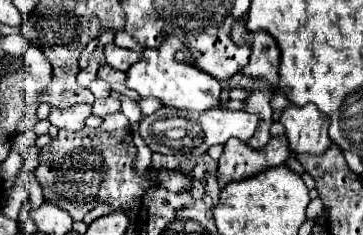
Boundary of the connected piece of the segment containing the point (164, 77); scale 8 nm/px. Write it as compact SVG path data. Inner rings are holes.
M167 36L165 44L157 50L145 50L143 58L139 62L135 62L129 72L127 72L127 88L135 90L141 98L157 98L163 106L171 106L171 108L179 108L179 110L195 110L195 112L203 112L203 110L211 110L219 106L219 94L221 94L221 86L219 82L203 72L201 68L195 68L193 64L185 64L185 62L175 62L175 52L181 50L181 42L173 36Z

